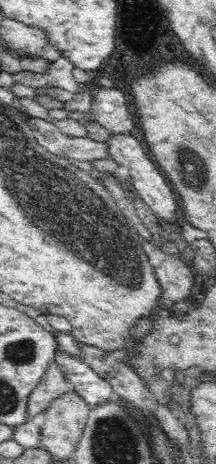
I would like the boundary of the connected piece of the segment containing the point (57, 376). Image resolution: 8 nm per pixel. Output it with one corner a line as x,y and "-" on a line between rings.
54,361
46,368
43,379
29,395
27,401
28,419
40,420
50,403
69,391
71,391
71,385
65,379
64,373
57,366
56,361

